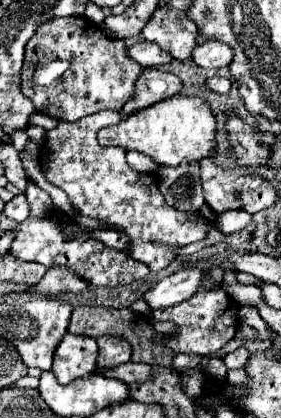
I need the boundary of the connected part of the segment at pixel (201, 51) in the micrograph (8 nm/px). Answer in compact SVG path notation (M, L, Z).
M206 42L192 50L192 62L200 68L218 68L232 62L232 50L222 42Z

